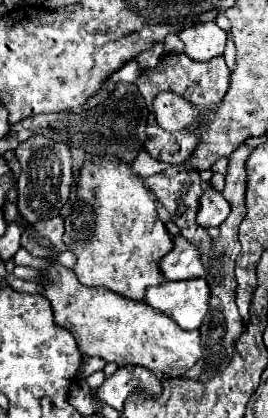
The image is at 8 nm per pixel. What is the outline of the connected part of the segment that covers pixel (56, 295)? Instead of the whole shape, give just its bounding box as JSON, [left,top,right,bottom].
[44,264,200,378]

